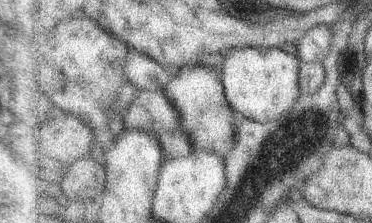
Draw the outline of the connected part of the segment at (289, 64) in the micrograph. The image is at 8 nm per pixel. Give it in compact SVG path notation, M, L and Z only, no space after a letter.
M248 47L234 49L224 66L223 81L231 105L246 118L270 123L284 117L296 108L303 95L301 62L296 55L281 48Z

